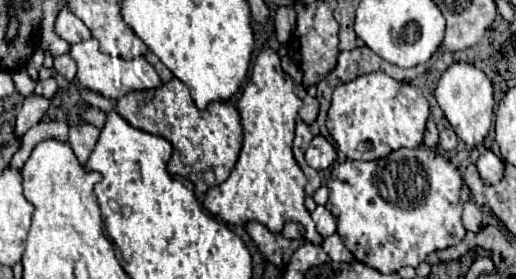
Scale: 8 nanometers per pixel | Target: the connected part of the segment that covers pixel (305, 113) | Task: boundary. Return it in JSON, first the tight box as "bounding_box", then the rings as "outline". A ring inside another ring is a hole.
{"bounding_box":[300,95,318,123],"outline":[[[306,95],[304,99],[304,105],[302,105],[302,109],[300,109],[300,119],[304,121],[304,123],[312,123],[312,121],[316,121],[316,115],[318,115],[318,101],[316,101],[316,97],[312,97],[312,95]]]}

